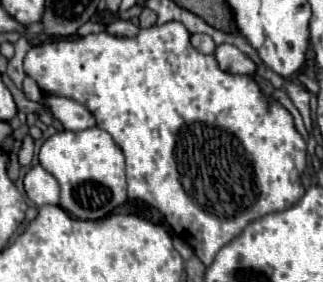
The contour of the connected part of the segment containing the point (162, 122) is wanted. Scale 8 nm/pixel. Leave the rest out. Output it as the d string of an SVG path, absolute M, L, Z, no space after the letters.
M167 22L163 26L143 28L135 38L129 38L129 40L121 38L121 36L113 36L109 32L72 38L67 40L66 44L65 39L58 41L56 39L46 44L31 47L23 60L23 70L25 70L27 76L31 76L37 82L37 86L41 88L43 94L71 98L71 100L83 104L95 116L97 126L113 136L113 140L117 142L117 146L121 148L121 152L125 156L129 198L131 200L143 200L149 206L157 208L167 218L167 222L171 224L175 234L179 238L183 238L187 244L191 244L195 248L195 254L199 256L199 260L205 266L209 266L213 262L215 254L227 242L231 242L231 238L239 236L241 230L249 222L253 222L253 220L257 220L265 214L271 214L271 212L287 210L287 206L293 206L295 202L299 202L299 198L305 194L305 188L301 184L301 172L305 172L305 168L307 168L307 142L297 132L291 112L285 110L279 102L271 102L267 96L263 96L257 82L251 76L239 76L239 74L223 72L219 68L215 56L205 56L199 50L195 50L191 46L189 38L191 38L191 34L187 32L187 28L181 22Z

